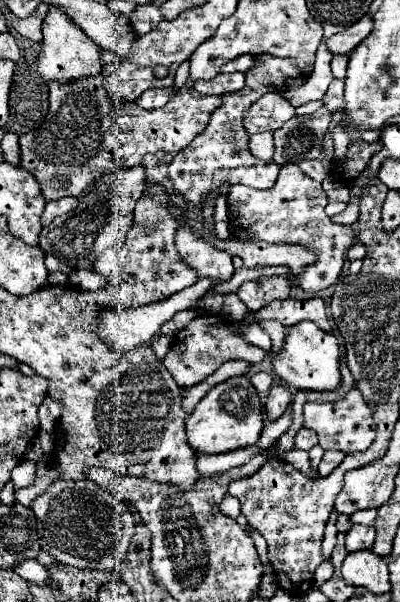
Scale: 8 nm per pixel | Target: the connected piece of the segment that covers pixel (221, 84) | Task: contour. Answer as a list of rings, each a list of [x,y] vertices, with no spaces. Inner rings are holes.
[[[233,72],[233,74],[217,74],[213,82],[195,82],[193,88],[199,94],[225,94],[225,92],[235,92],[245,86],[245,74],[243,72]]]

